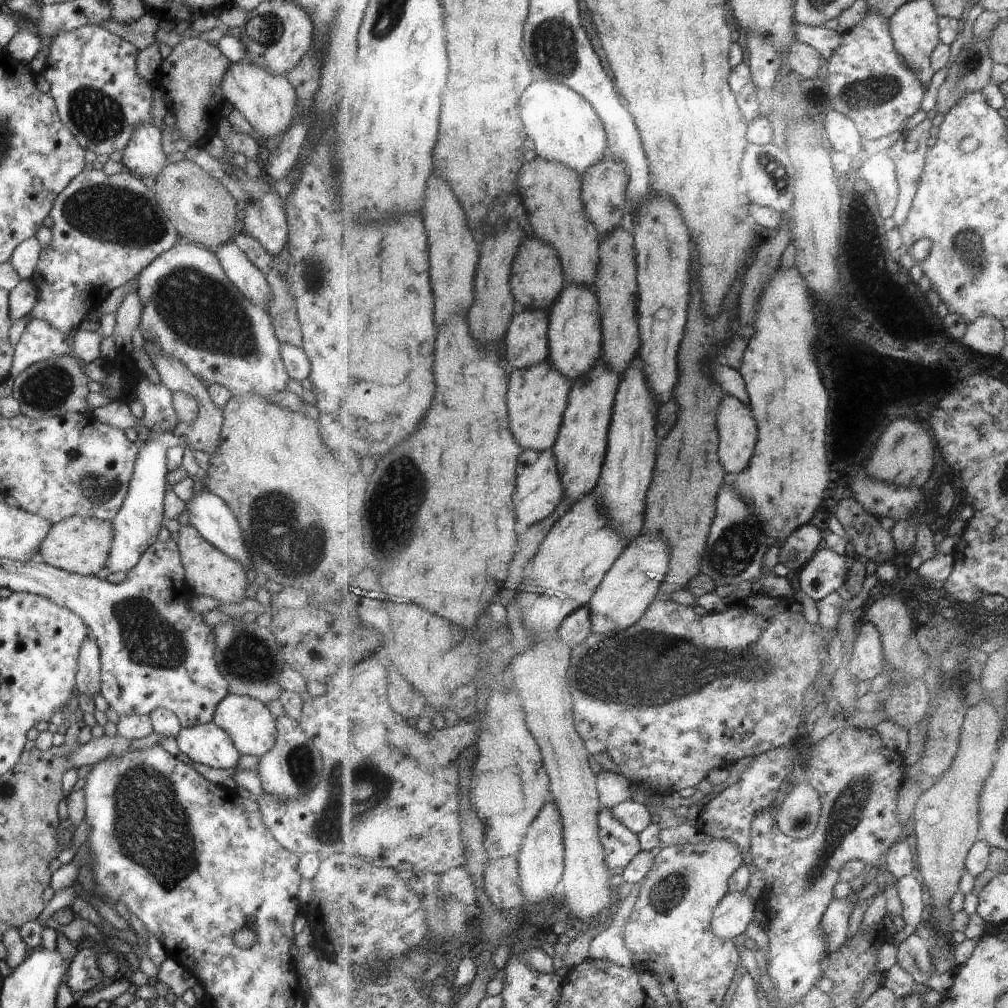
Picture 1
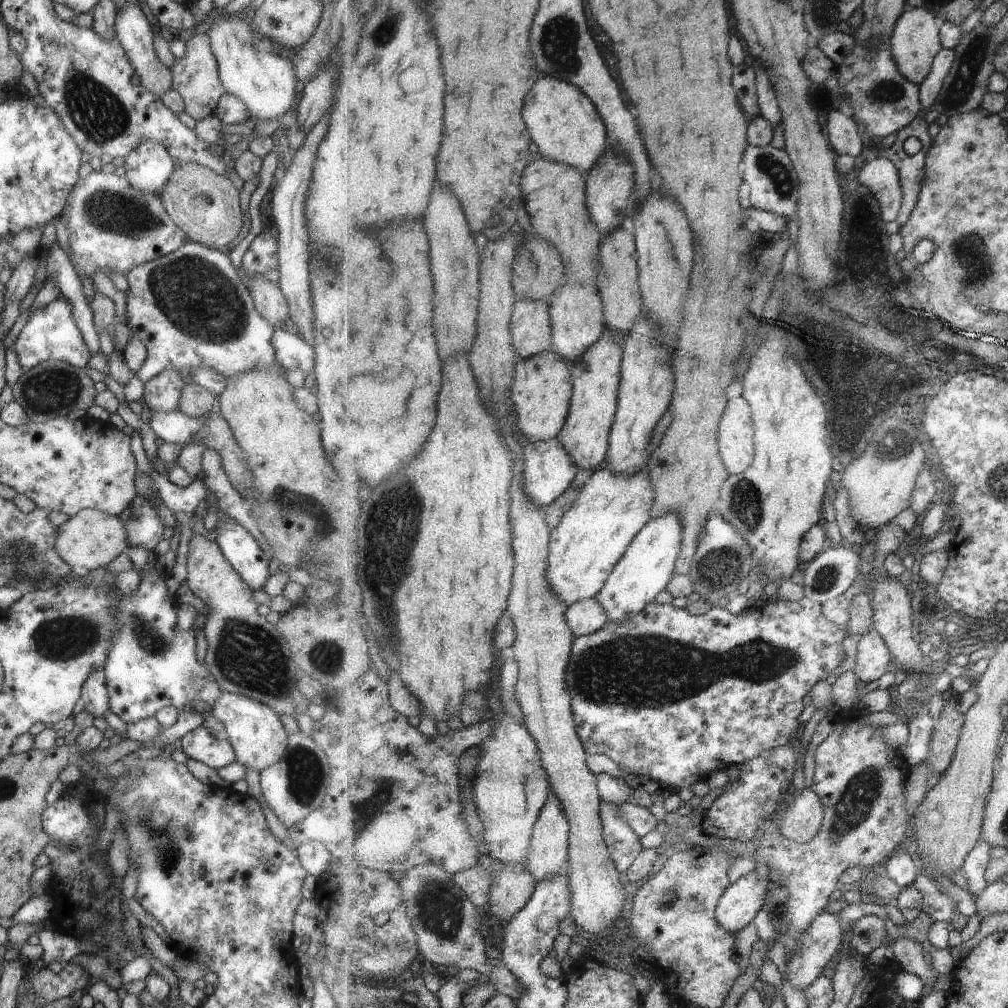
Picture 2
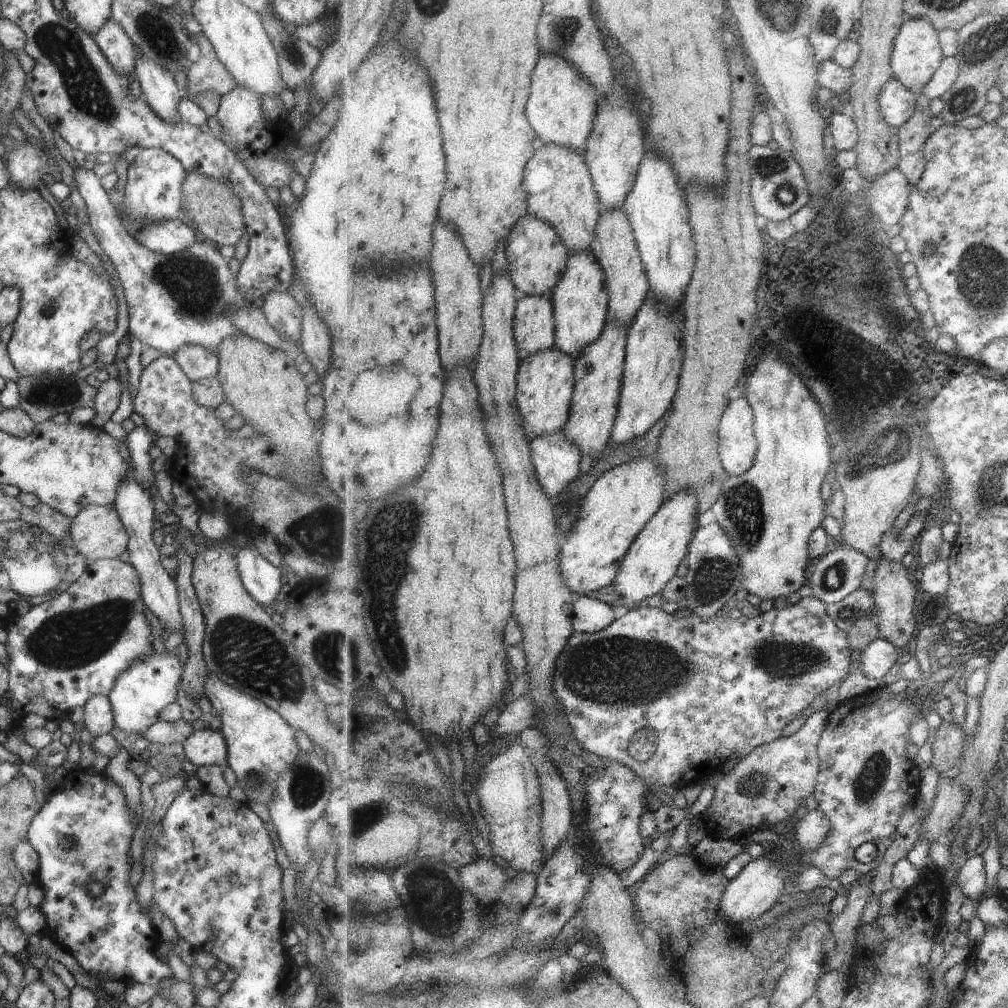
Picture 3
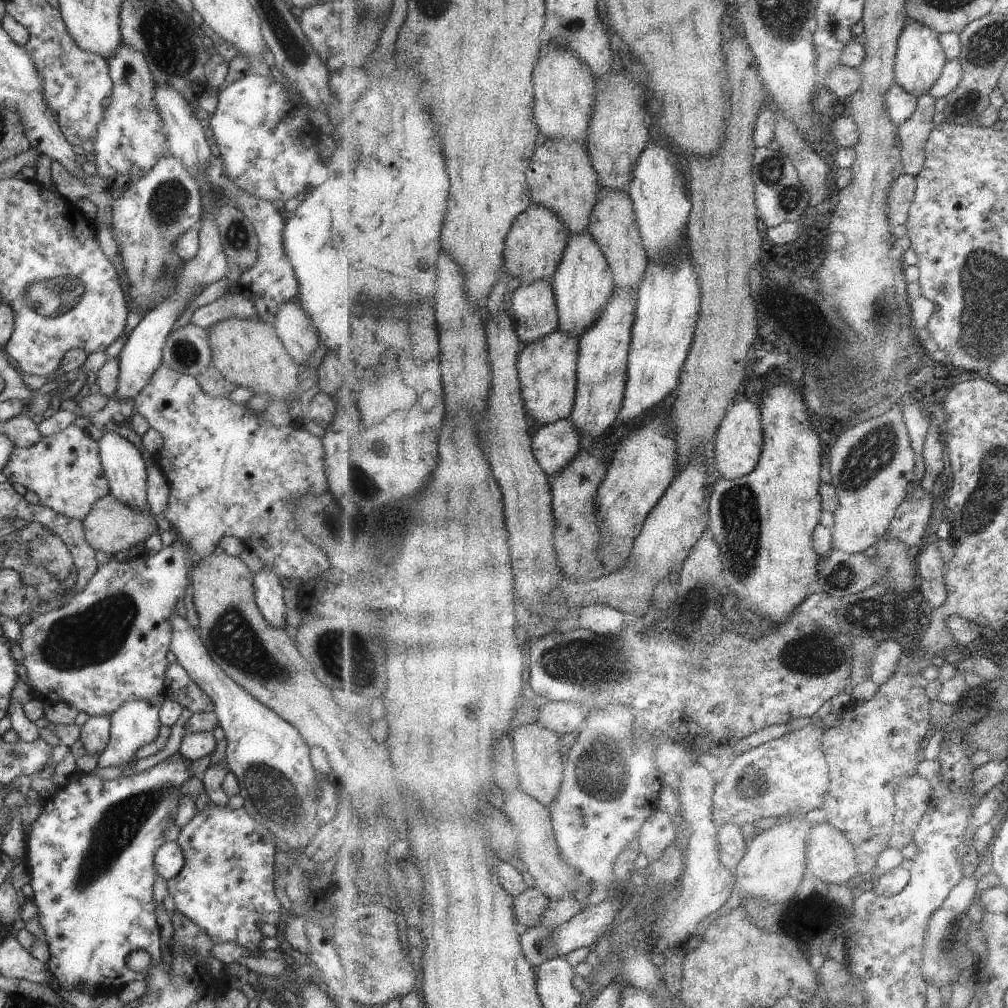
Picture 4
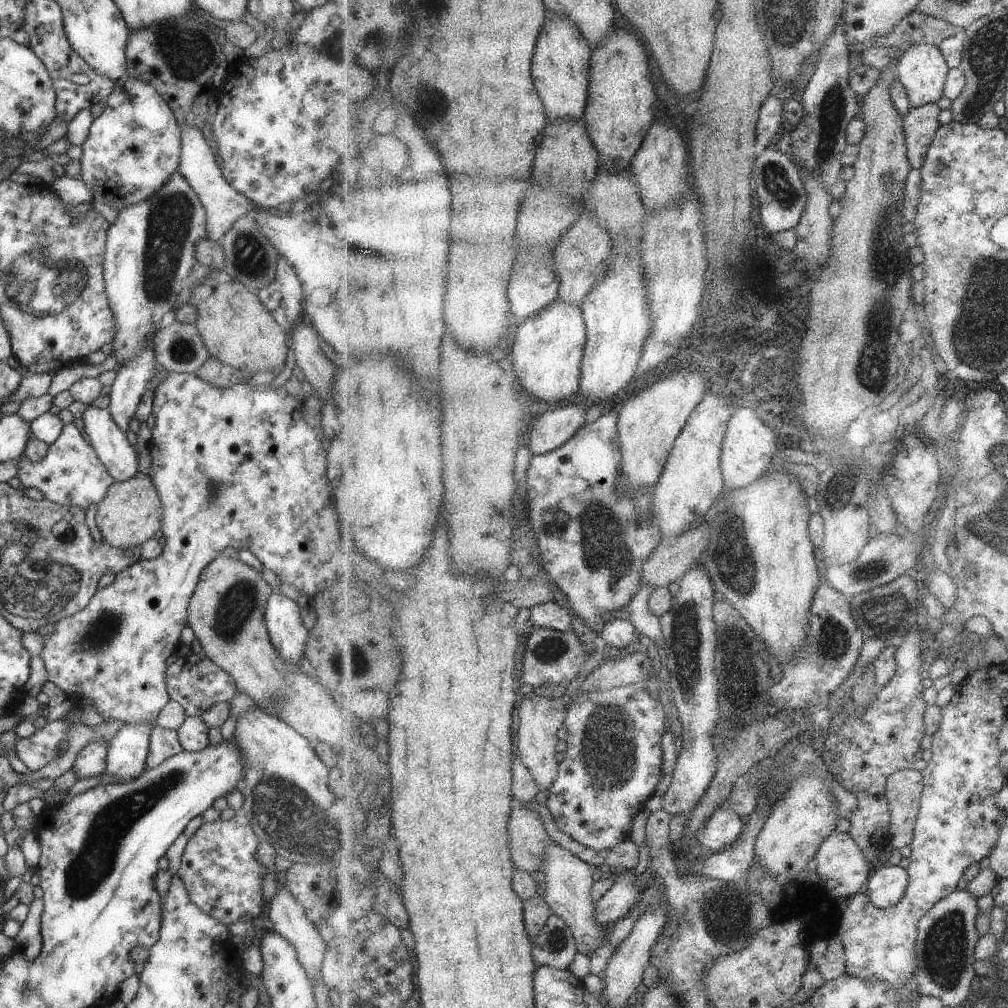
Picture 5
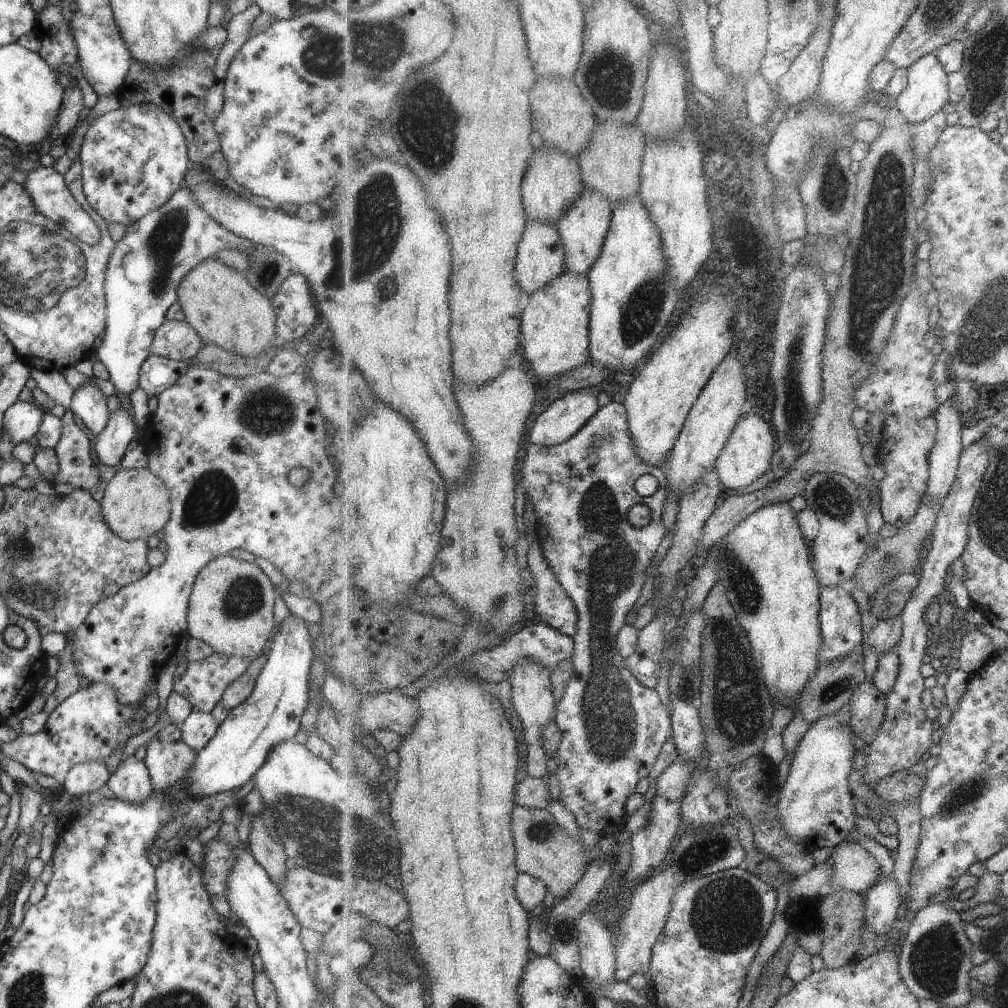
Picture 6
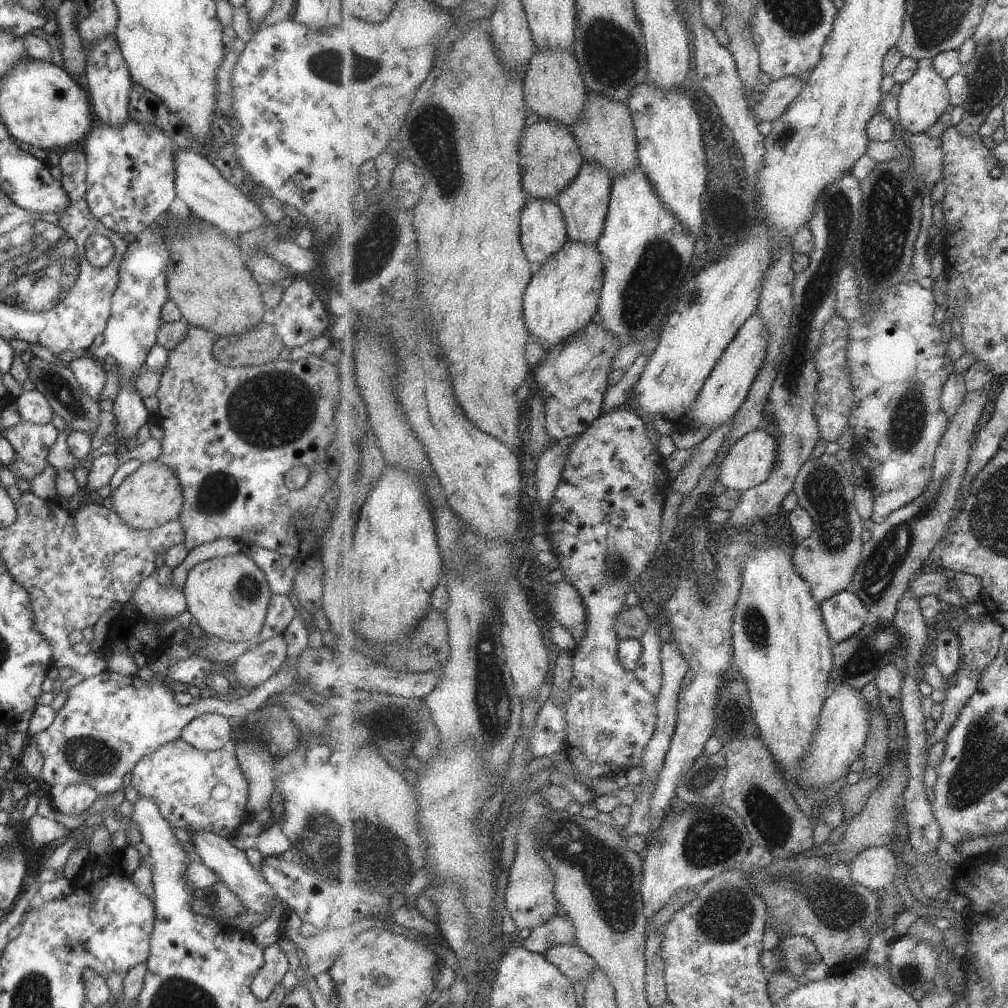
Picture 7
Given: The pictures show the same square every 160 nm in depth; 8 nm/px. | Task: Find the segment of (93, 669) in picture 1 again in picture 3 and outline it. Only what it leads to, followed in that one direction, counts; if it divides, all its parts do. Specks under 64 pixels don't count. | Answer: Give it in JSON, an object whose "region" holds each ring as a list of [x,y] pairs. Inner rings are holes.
{"region":[[[93,694],[83,704],[82,722],[85,729],[98,737],[113,728],[112,709],[107,696]]]}

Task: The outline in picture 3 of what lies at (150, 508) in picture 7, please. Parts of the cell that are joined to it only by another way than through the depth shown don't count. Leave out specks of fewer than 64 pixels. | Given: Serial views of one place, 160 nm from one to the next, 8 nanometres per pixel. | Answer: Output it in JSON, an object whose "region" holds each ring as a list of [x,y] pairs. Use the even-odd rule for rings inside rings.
{"region":[[[91,504],[77,512],[71,518],[68,538],[86,564],[98,559],[120,558],[128,544],[123,524],[111,504]]]}

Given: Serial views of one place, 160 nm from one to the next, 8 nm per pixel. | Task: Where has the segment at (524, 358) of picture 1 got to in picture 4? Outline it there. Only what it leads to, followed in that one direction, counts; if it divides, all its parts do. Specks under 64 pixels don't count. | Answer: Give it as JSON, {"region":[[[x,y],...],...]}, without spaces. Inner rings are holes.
{"region":[[[553,279],[521,284],[512,294],[516,332],[525,344],[533,344],[560,327],[557,296],[553,292]]]}

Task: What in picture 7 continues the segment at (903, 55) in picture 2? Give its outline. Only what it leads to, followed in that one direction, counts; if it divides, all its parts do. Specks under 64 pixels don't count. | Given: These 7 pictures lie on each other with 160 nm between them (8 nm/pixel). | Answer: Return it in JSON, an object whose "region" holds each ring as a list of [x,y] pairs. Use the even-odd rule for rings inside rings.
{"region":[[[921,63],[916,75],[908,83],[901,85],[897,97],[900,128],[913,135],[929,132],[941,116],[951,109],[948,81],[932,67],[931,63]]]}

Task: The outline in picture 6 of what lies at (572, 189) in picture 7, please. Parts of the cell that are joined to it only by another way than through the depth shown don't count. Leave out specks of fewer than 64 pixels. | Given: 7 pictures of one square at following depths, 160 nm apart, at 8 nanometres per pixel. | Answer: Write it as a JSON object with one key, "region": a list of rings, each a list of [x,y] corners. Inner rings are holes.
{"region":[[[585,187],[581,198],[573,204],[573,208],[569,208],[569,212],[557,222],[555,226],[565,246],[564,268],[567,272],[577,276],[588,276],[592,271],[603,254],[605,242],[612,227],[612,210],[613,206],[607,202],[605,196]]]}

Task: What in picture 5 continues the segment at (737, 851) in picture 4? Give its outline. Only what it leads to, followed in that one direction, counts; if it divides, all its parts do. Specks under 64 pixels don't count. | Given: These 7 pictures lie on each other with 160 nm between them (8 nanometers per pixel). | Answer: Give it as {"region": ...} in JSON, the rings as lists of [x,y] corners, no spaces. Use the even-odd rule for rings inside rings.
{"region":[[[719,808],[707,820],[705,828],[701,828],[695,837],[713,852],[712,854],[717,854],[732,847],[739,840],[739,835],[743,830],[743,822],[739,820],[735,812]]]}

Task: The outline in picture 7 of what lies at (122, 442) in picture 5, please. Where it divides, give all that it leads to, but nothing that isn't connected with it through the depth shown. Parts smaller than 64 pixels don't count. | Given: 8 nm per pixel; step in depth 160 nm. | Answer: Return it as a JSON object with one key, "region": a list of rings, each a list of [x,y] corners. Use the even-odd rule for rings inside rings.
{"region":[[[81,355],[68,363],[68,367],[72,370],[84,393],[98,401],[100,390],[106,379],[106,372],[100,361],[93,355]]]}

